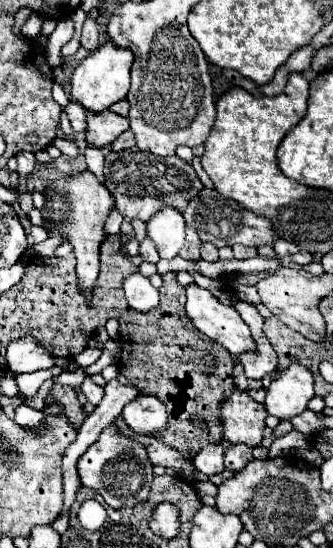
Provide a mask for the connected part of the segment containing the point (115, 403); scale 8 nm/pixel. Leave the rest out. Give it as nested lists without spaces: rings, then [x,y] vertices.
[[[108,381],[106,387],[104,387],[104,391],[106,391],[106,395],[104,395],[102,403],[84,419],[82,427],[78,429],[76,441],[74,441],[74,443],[66,449],[66,453],[64,453],[64,463],[62,463],[62,471],[64,471],[64,507],[62,507],[62,513],[68,513],[68,511],[70,511],[72,503],[76,501],[76,493],[78,493],[78,489],[82,487],[80,477],[78,477],[78,467],[76,467],[76,465],[78,465],[78,459],[82,457],[82,453],[84,453],[94,441],[98,441],[100,433],[122,413],[124,405],[138,395],[138,389],[136,389],[134,385],[122,385],[120,381]]]

